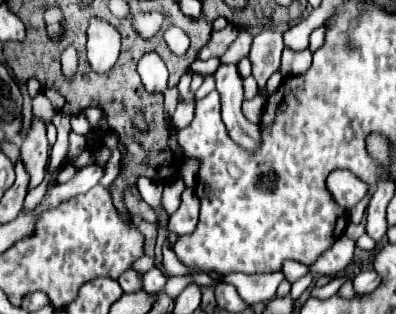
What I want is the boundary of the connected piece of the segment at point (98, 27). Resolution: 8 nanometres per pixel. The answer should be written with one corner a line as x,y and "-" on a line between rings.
91,17
89,19
89,29
87,29
87,59
91,65
107,65
107,69
113,67
113,63
119,57
121,49
121,35
117,29
107,23
101,17

